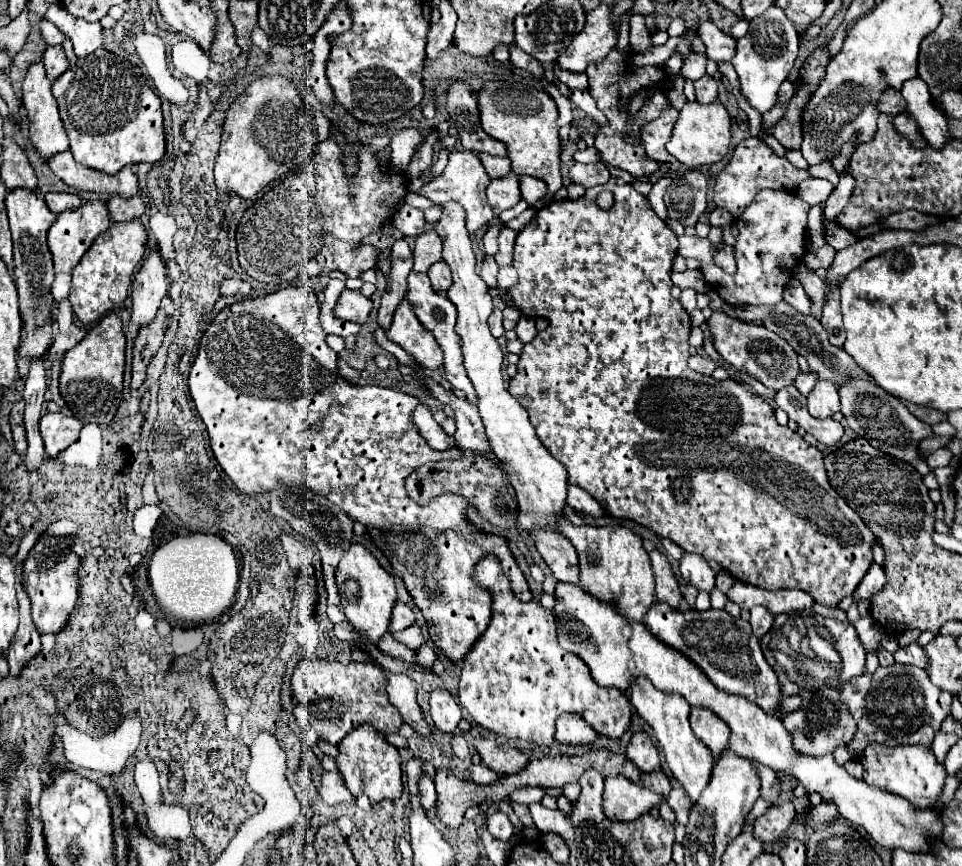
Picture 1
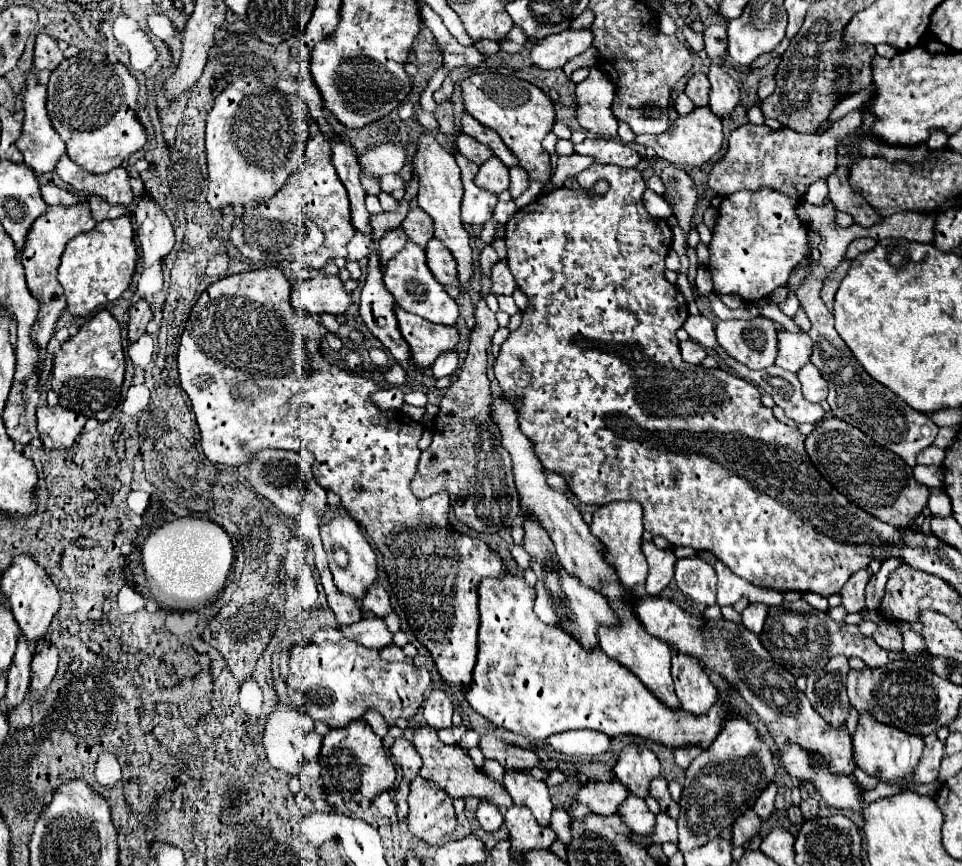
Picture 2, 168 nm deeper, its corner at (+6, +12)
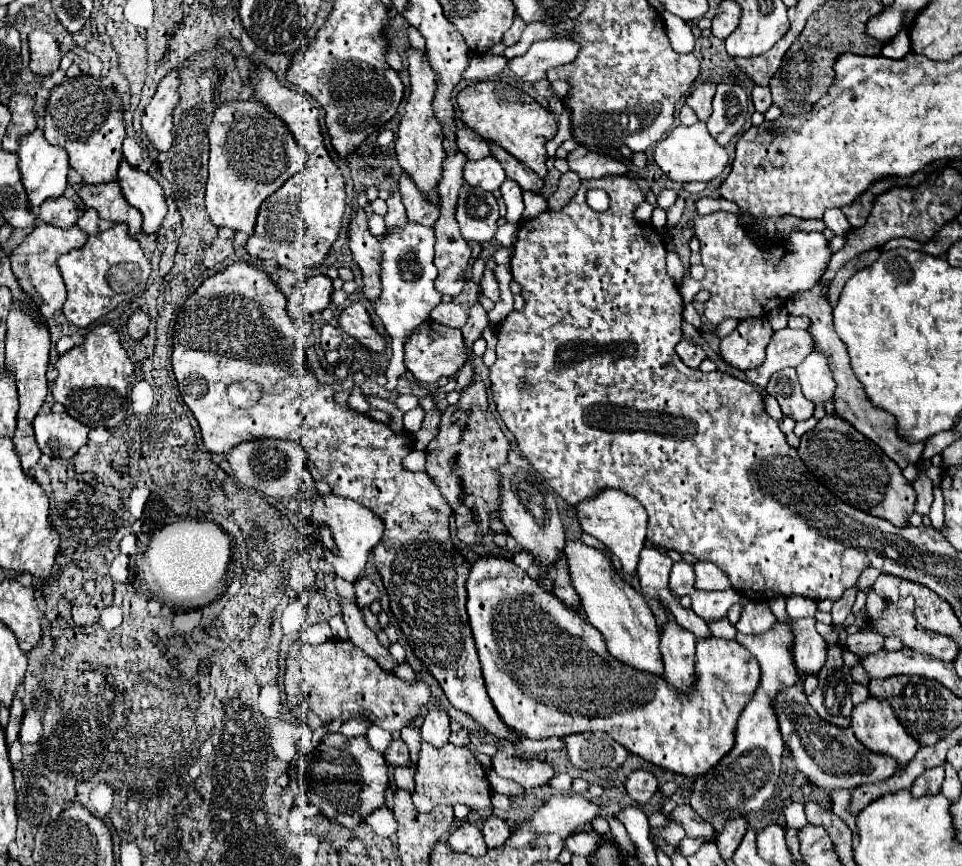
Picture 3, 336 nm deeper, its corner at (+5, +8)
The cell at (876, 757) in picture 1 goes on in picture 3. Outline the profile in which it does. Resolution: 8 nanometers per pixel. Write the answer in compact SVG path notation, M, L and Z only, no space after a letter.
M867 698L865 702L857 704L853 708L853 722L851 728L857 736L857 740L861 744L865 744L869 750L879 752L879 754L889 754L891 758L895 758L901 766L909 764L909 760L913 760L913 756L919 752L919 744L917 740L913 740L913 736L907 734L905 728L901 728L891 704L887 704L885 700L877 700L877 698Z

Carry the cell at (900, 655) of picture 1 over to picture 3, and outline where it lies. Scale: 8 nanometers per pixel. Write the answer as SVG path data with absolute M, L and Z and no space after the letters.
M857 632L857 634L849 634L845 640L845 648L849 652L853 652L859 660L863 660L869 654L879 652L883 646L883 638L877 636L875 632Z

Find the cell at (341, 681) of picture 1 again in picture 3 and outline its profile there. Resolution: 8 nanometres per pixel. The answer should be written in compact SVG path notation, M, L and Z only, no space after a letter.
M297 640L287 656L285 694L289 706L295 706L297 700L305 700L311 712L325 720L325 724L335 718L349 720L353 716L365 716L371 724L395 732L403 730L417 716L419 708L427 704L431 690L421 680L407 684L395 674L389 676L381 672L381 668L349 640L331 640L319 646L301 646L301 640Z

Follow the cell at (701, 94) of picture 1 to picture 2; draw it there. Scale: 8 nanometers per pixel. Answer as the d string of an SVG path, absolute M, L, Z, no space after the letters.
M696 72L690 76L688 84L686 84L686 96L696 104L696 106L708 106L708 92L710 92L710 82L706 78L706 74Z

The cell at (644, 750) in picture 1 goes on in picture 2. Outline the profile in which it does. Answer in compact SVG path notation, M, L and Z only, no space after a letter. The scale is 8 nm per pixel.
M628 744L614 766L616 778L630 788L632 794L646 798L650 790L650 780L660 774L660 762L652 750L646 746Z

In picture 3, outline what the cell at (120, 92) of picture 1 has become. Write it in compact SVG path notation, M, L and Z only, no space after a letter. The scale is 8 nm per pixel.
M77 76L65 80L61 86L53 88L43 134L49 144L65 148L69 164L77 170L85 184L103 184L113 182L117 176L117 164L123 158L121 142L125 138L123 112L117 110L121 98L111 88L101 86L101 78L95 76Z

